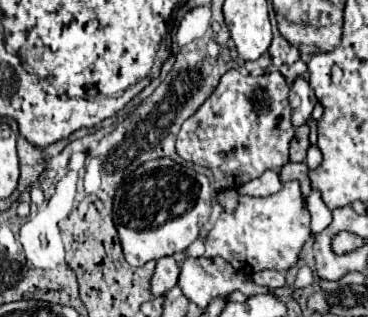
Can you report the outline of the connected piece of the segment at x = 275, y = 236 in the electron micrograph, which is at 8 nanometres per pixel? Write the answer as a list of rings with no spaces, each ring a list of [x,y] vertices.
[[[285,182],[277,194],[267,198],[239,196],[239,204],[233,212],[221,212],[209,230],[205,242],[205,256],[225,258],[237,272],[251,274],[265,268],[287,272],[299,260],[301,248],[311,236],[309,210],[303,202],[299,182]]]

